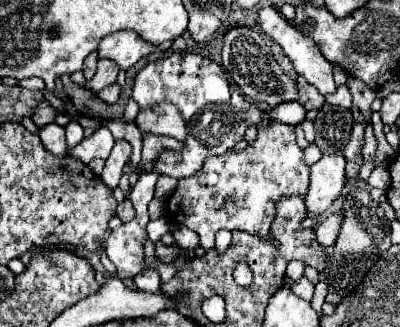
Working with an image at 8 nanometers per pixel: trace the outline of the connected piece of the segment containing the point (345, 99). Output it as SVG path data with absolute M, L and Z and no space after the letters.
M341 85L337 87L337 93L327 97L327 103L333 103L333 105L339 105L339 107L345 107L345 109L351 109L353 105L353 99L351 99L351 93L347 89L347 85Z

